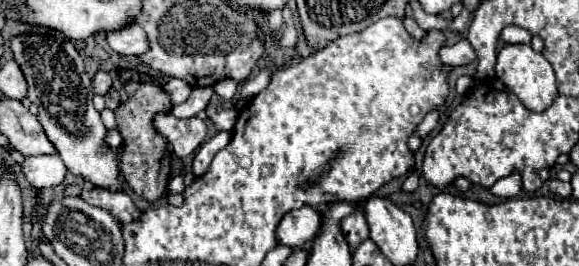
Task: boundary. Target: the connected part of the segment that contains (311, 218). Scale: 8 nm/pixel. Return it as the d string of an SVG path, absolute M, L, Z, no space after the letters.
M302 207L286 213L276 227L276 239L288 247L300 247L314 239L318 233L318 211L312 207Z

